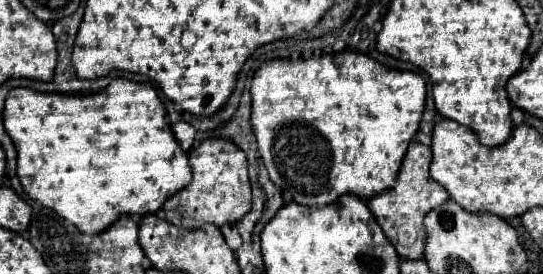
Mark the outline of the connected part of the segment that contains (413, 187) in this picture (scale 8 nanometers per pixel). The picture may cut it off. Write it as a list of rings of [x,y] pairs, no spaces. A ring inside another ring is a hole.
[[[412,142],[402,162],[396,186],[368,200],[368,208],[372,216],[384,230],[386,238],[394,244],[400,258],[424,258],[424,240],[426,240],[424,216],[432,208],[438,208],[440,204],[450,200],[446,188],[440,186],[436,180],[432,180],[430,162],[432,162],[432,150],[428,146]]]

